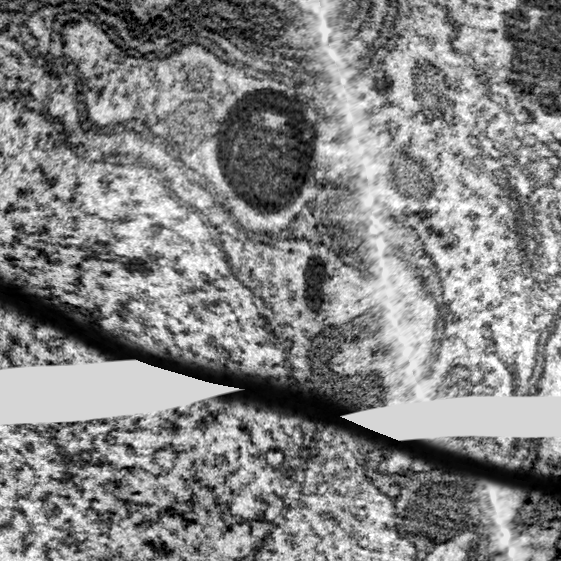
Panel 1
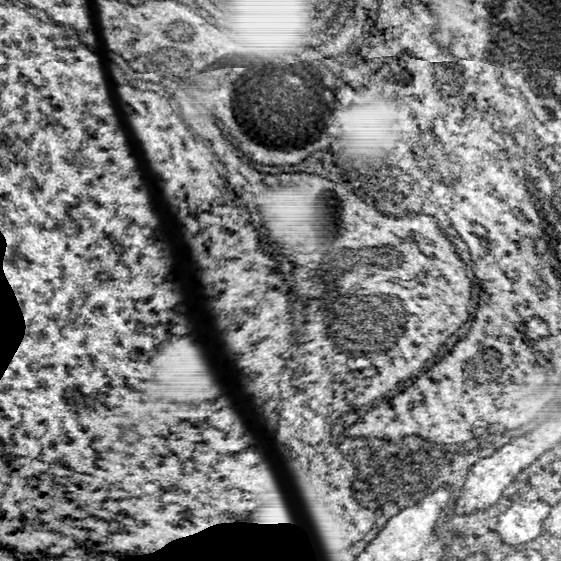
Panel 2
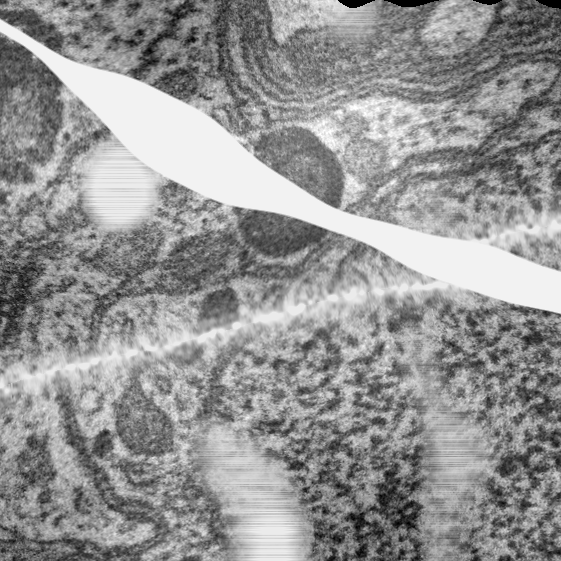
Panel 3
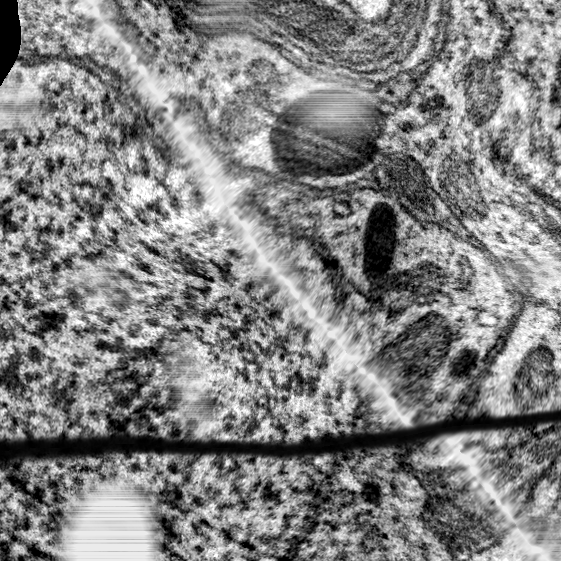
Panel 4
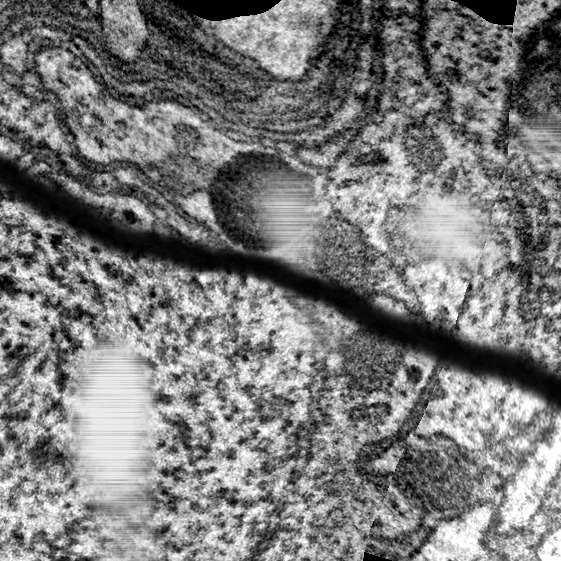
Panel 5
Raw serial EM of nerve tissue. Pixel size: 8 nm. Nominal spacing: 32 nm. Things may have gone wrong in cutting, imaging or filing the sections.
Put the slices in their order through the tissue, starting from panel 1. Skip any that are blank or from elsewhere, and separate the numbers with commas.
1, 2, 5, 4, 3

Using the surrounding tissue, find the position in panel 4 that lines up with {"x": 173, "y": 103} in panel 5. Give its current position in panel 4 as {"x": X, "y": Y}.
{"x": 252, "y": 40}

